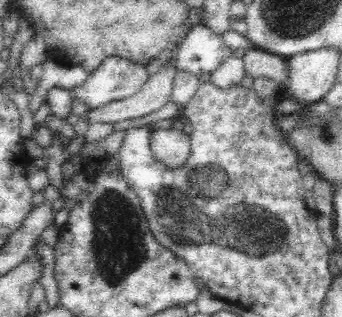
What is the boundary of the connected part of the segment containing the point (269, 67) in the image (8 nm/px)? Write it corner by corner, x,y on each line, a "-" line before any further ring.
253,45
244,51
244,70
253,78
266,76
273,79
281,90
287,85
285,59
283,56
272,54

